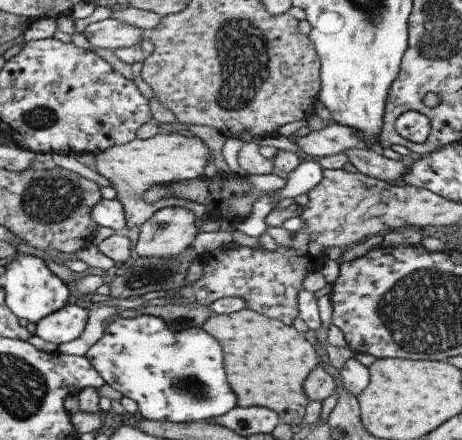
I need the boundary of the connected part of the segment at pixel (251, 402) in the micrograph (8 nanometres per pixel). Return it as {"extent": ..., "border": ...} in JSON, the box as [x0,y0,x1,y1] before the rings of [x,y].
{"extent":[200,298,319,424],"border":[[[242,298],[216,299],[208,304],[208,310],[214,316],[200,326],[222,347],[226,383],[236,395],[236,405],[267,407],[278,414],[282,424],[301,423],[308,402],[301,385],[310,370],[319,365],[314,347],[291,325],[246,309]]]}

